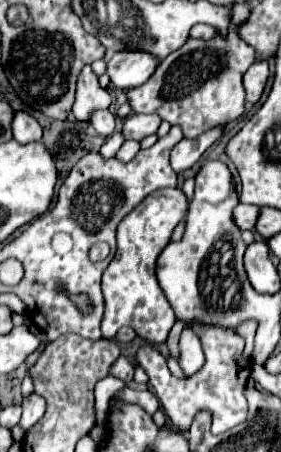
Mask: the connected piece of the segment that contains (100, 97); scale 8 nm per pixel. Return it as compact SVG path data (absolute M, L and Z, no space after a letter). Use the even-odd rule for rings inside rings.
M87 64L87 68L83 68L77 78L77 96L75 96L75 104L73 104L75 118L89 120L89 114L95 108L109 108L109 104L111 104L109 92L105 88L101 88L97 74Z

